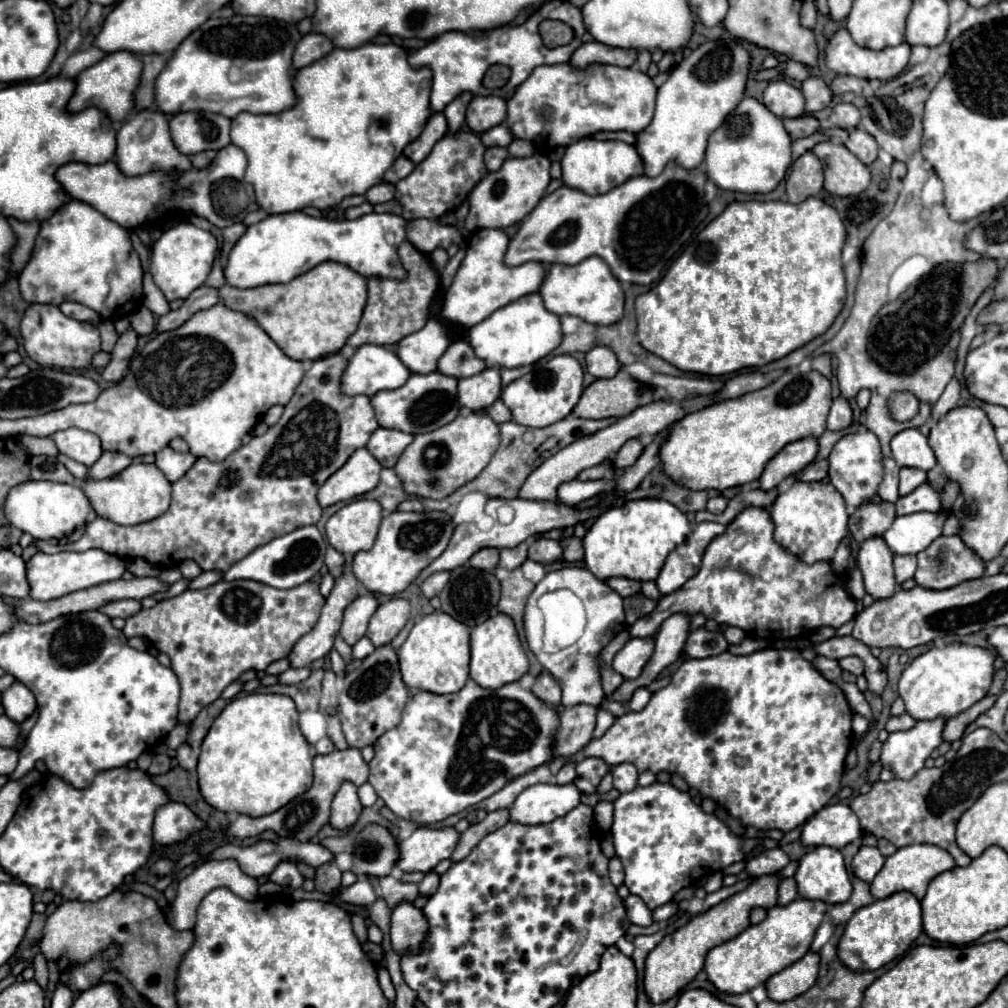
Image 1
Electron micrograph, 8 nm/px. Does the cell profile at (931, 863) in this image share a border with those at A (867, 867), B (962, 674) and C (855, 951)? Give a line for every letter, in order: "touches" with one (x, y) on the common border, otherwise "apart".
A: touches (878, 870)
B: apart
C: touches (898, 892)

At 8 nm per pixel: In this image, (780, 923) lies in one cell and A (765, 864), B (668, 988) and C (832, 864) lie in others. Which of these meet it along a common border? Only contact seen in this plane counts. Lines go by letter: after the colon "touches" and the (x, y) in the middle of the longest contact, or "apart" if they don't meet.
A: apart
B: touches (721, 943)
C: touches (815, 899)

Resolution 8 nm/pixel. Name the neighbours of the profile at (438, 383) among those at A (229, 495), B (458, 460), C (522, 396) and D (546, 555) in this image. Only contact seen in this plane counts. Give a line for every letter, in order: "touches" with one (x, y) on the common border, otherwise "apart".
A: touches (374, 411)
B: touches (436, 428)
C: apart
D: apart

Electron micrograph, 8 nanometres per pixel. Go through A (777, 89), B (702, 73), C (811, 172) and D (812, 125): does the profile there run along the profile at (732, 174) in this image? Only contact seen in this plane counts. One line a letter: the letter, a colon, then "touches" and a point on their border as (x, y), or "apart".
A: touches (771, 110)
B: touches (717, 128)
C: touches (788, 170)
D: touches (786, 130)

